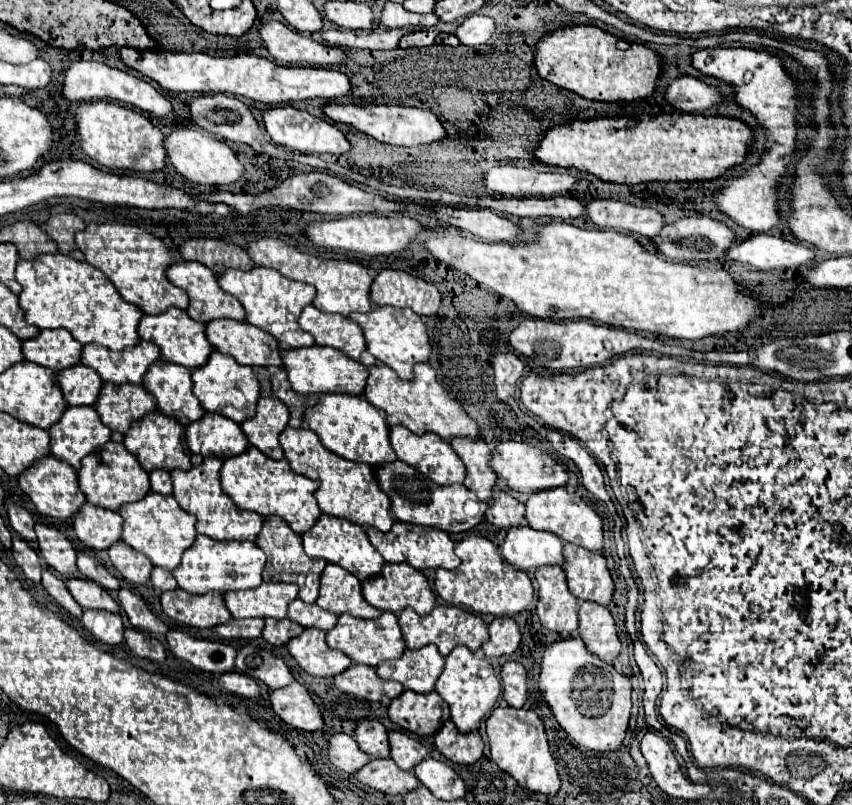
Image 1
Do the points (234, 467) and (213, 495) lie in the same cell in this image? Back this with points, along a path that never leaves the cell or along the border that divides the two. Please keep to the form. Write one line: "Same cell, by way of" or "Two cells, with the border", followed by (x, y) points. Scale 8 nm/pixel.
Two cells, with the border (224, 460), (222, 470), (220, 471), (221, 486), (224, 493), (240, 509), (253, 511), (258, 513), (258, 515), (263, 515), (265, 518)

